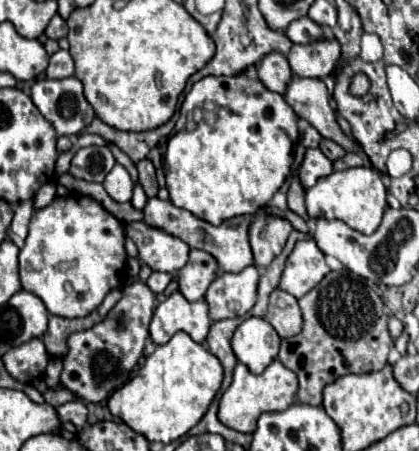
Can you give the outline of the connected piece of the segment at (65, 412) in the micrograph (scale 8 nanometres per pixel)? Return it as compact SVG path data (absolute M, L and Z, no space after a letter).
M68 401L68 403L62 403L56 407L58 415L62 421L70 421L76 425L76 429L82 429L86 425L86 415L88 415L88 409L82 401Z

